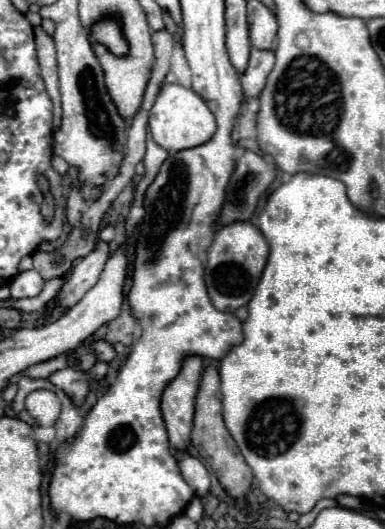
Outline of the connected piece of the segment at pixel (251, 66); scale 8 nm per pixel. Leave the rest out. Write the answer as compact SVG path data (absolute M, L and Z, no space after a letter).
M252 49L250 61L244 73L240 73L240 83L244 89L244 103L252 97L258 97L266 85L266 77L274 67L274 51Z

